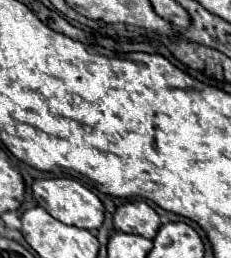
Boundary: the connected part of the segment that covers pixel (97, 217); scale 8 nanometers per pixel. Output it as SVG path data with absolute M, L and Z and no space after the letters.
M73 178L35 180L33 194L39 206L63 224L85 230L99 230L103 224L101 200Z

